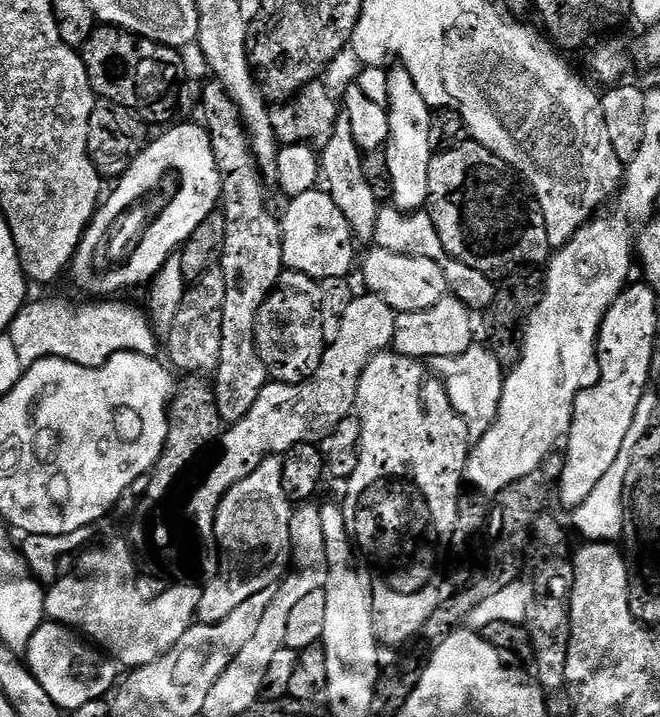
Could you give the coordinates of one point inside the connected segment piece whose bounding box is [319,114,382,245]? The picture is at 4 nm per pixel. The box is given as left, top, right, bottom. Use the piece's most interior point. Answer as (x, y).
(342, 163)

